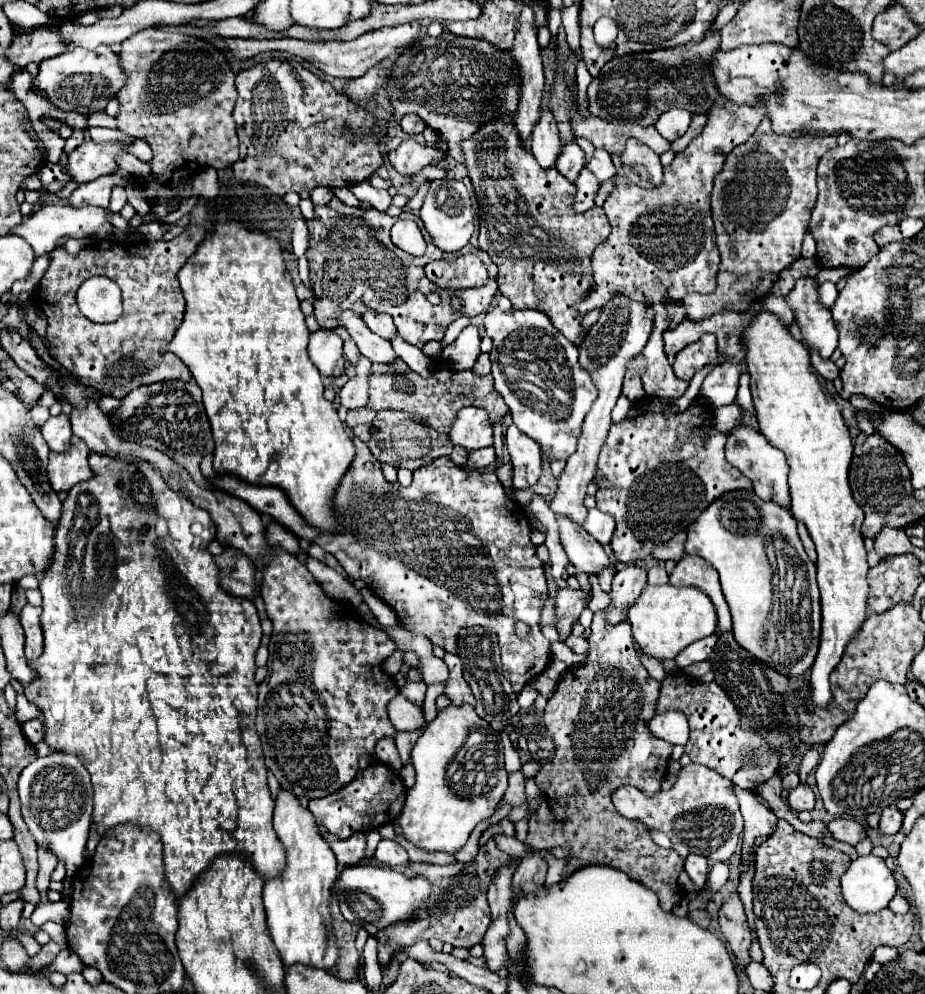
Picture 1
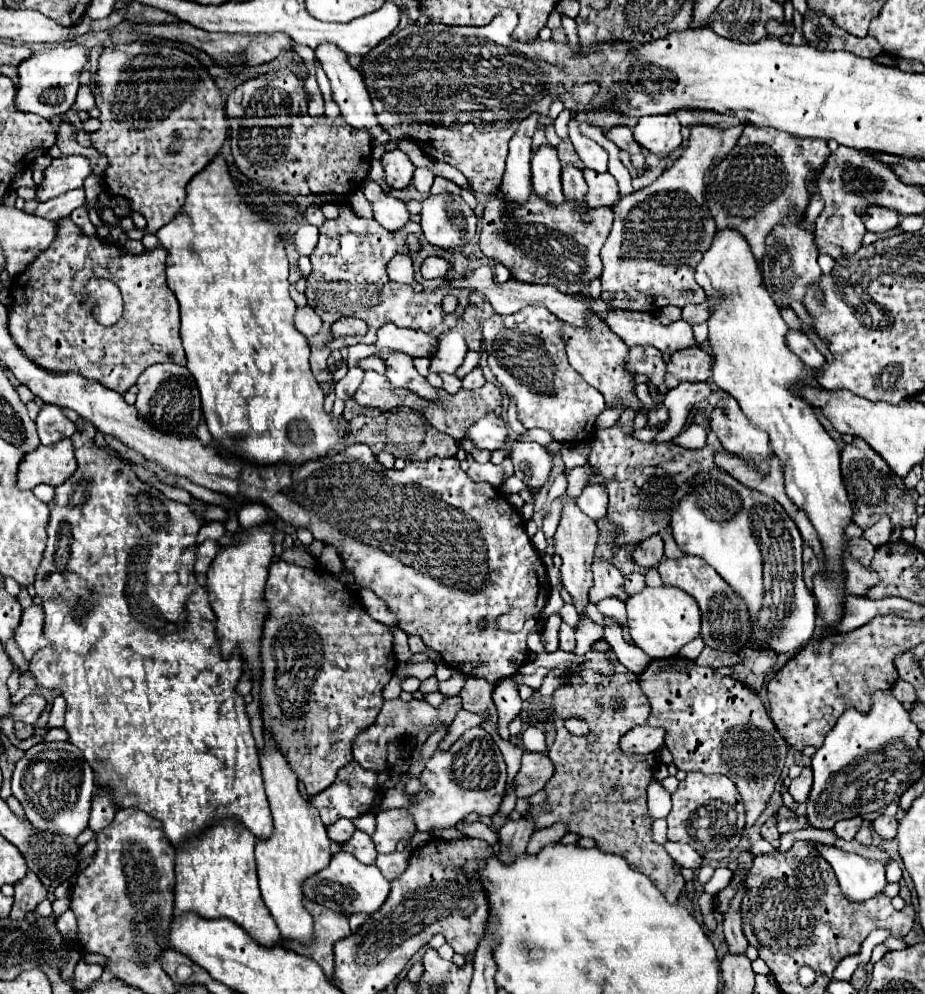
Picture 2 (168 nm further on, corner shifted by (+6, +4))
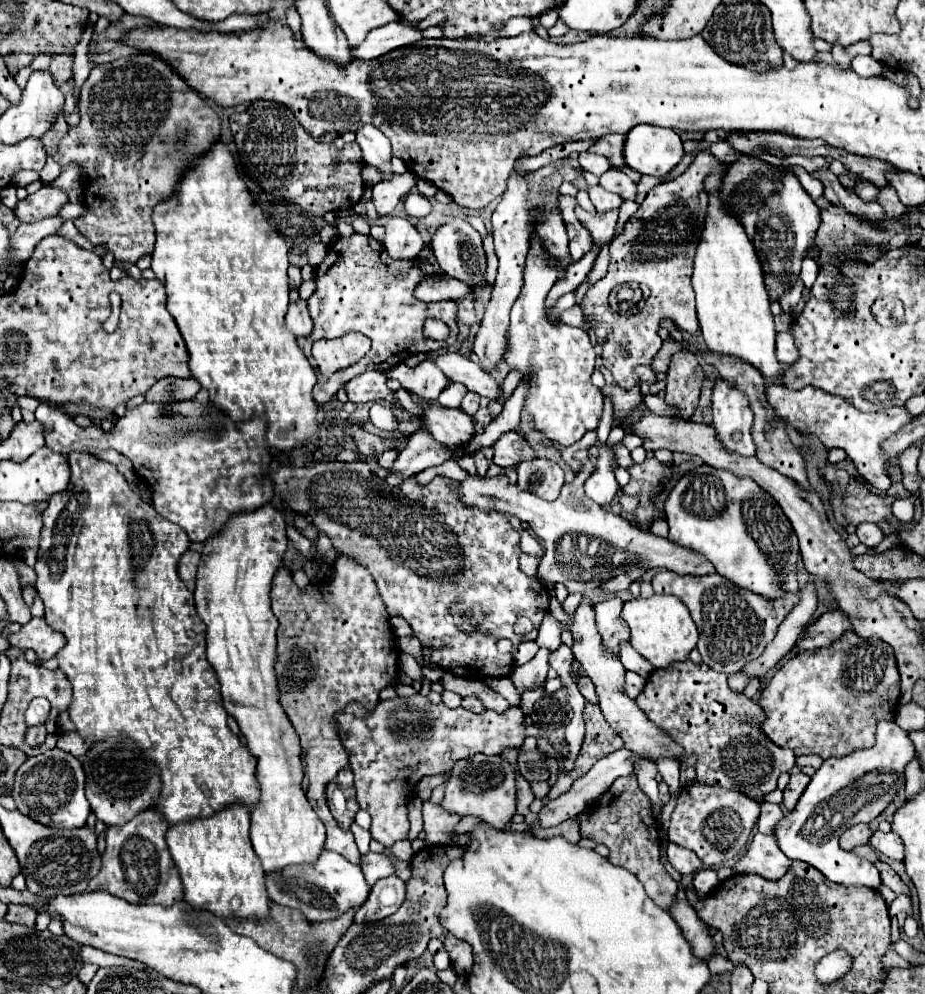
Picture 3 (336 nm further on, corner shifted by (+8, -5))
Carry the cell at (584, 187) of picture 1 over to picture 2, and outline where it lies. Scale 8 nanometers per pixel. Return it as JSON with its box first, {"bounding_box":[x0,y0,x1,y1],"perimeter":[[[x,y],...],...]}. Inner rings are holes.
{"bounding_box":[583,170,619,208],"perimeter":[[[583,170],[585,182],[589,186],[589,194],[587,194],[587,204],[591,208],[601,208],[601,206],[615,206],[615,202],[619,202],[619,188],[617,188],[617,180],[605,172],[599,174],[595,170]]]}

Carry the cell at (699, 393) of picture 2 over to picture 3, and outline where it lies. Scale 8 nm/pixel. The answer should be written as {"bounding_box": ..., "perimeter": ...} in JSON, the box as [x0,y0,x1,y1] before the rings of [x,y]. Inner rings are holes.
{"bounding_box":[643,395,679,415],"perimeter":[[[647,395],[647,397],[643,397],[643,401],[645,401],[647,409],[653,411],[653,413],[657,413],[657,415],[677,415],[679,413],[677,407],[667,405],[665,399],[659,397],[659,395]]]}

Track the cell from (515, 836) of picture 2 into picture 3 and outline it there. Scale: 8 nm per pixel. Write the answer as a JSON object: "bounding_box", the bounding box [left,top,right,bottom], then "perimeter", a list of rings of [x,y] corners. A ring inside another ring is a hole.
{"bounding_box":[537,747,643,827],"perimeter":[[[621,747],[617,751],[613,751],[611,755],[605,755],[603,759],[599,759],[583,777],[579,777],[573,787],[563,793],[559,799],[553,799],[549,801],[539,813],[537,813],[537,819],[539,819],[539,825],[541,827],[555,827],[575,815],[579,815],[585,807],[589,807],[589,803],[593,803],[595,795],[601,795],[601,791],[607,791],[611,787],[611,783],[617,779],[617,777],[623,777],[623,775],[631,775],[633,773],[633,767],[635,767],[635,761],[643,759],[639,753],[633,753],[629,751],[627,747]]]}

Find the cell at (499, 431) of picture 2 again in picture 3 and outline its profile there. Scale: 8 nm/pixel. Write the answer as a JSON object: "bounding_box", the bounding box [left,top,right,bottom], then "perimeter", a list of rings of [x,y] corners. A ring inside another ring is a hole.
{"bounding_box":[493,431,535,467],"perimeter":[[[507,431],[503,433],[495,443],[493,443],[493,459],[495,465],[499,467],[511,467],[515,463],[521,463],[525,459],[535,457],[533,449],[529,447],[529,443],[517,433],[517,431]]]}

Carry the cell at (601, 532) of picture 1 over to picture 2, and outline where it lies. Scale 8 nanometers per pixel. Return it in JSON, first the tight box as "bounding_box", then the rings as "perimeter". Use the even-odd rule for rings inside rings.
{"bounding_box":[577,484,607,520],"perimeter":[[[587,484],[577,498],[577,506],[591,520],[601,520],[607,514],[607,492],[603,490],[603,484]]]}

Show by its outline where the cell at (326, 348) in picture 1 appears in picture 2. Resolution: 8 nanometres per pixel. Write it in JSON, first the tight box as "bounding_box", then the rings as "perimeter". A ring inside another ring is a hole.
{"bounding_box":[295,306,321,338],"perimeter":[[[311,306],[297,308],[297,312],[295,312],[295,328],[301,334],[305,334],[307,338],[313,338],[321,330],[321,318],[315,314],[315,310]]]}

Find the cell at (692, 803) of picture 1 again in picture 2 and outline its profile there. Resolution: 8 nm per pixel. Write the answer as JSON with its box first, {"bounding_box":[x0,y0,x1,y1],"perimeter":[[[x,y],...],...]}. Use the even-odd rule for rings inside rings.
{"bounding_box":[667,772,745,860],"perimeter":[[[689,772],[673,794],[673,808],[667,816],[669,840],[693,846],[707,860],[727,858],[745,834],[745,806],[735,784],[723,774]]]}

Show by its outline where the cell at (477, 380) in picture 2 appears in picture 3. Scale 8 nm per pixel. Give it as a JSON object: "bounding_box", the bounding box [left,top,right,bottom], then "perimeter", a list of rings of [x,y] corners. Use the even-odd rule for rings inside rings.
{"bounding_box":[461,391,479,415],"perimeter":[[[467,391],[467,395],[463,397],[463,403],[461,403],[461,409],[467,415],[475,415],[477,409],[479,409],[479,395],[473,393],[473,391]]]}

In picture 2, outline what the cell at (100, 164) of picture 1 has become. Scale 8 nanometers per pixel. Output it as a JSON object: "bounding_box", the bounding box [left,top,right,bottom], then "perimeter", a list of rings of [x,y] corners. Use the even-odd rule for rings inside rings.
{"bounding_box":[37,156,91,202],"perimeter":[[[61,156],[51,162],[51,166],[43,172],[45,178],[37,186],[37,202],[47,202],[67,190],[75,190],[83,186],[83,180],[91,174],[91,166],[87,158],[81,156]]]}

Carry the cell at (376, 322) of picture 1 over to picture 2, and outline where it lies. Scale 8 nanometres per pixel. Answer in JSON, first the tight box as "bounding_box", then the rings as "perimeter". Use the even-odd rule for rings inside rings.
{"bounding_box":[377,324,439,358],"perimeter":[[[395,324],[381,326],[377,330],[377,338],[379,338],[377,346],[391,348],[391,350],[399,350],[399,352],[405,352],[409,356],[429,358],[439,348],[439,340],[431,338],[429,334],[417,332],[417,330],[397,328]]]}

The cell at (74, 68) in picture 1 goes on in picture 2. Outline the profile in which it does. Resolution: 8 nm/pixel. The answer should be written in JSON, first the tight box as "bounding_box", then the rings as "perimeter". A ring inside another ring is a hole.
{"bounding_box":[15,46,89,118],"perimeter":[[[57,46],[35,52],[31,58],[23,60],[17,68],[19,90],[15,98],[15,108],[19,112],[31,112],[43,118],[65,114],[75,104],[75,96],[79,90],[77,80],[87,60],[89,52],[83,46]]]}

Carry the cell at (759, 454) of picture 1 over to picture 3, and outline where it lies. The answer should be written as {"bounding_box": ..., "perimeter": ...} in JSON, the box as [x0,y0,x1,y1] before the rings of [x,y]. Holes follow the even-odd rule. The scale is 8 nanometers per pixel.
{"bounding_box":[713,379,757,455],"perimeter":[[[719,379],[713,389],[713,427],[721,445],[737,455],[757,455],[753,441],[753,411],[741,391],[733,391],[729,383]]]}

